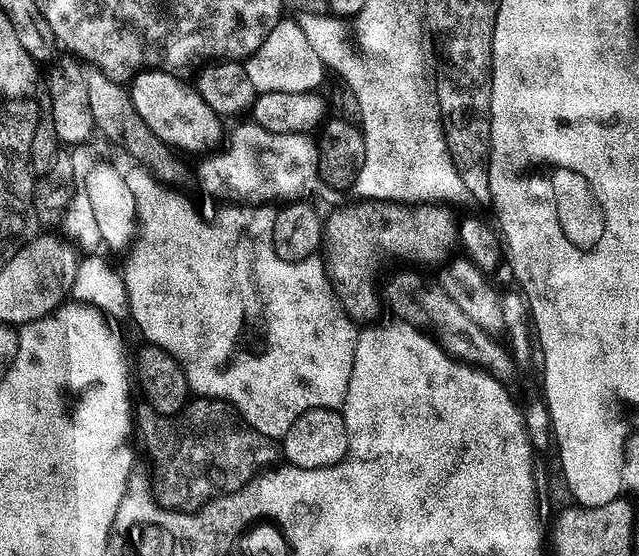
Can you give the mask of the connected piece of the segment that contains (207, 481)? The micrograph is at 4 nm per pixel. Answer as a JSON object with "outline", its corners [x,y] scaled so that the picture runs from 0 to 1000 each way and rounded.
{"outline":[[[308,716],[291,725],[275,748],[257,748],[232,730],[222,736],[211,748],[211,784],[221,790],[221,806],[233,826],[244,912],[260,921],[311,921],[327,901],[343,892],[369,888],[382,871],[393,869],[423,838],[435,833],[435,793],[429,786],[405,781],[391,763],[372,752],[363,732],[351,725]]]}

